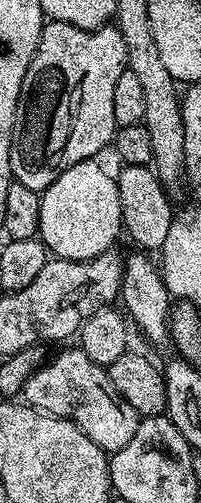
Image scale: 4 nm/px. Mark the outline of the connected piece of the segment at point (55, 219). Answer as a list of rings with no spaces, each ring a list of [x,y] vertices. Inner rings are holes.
[[[95,159],[76,162],[52,186],[41,193],[38,236],[60,260],[95,260],[109,253],[118,235],[123,235],[124,219],[118,181],[104,174]]]

